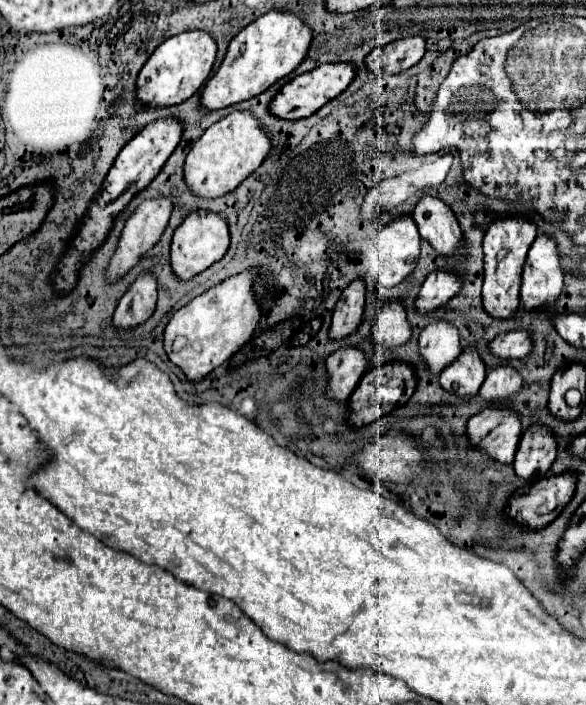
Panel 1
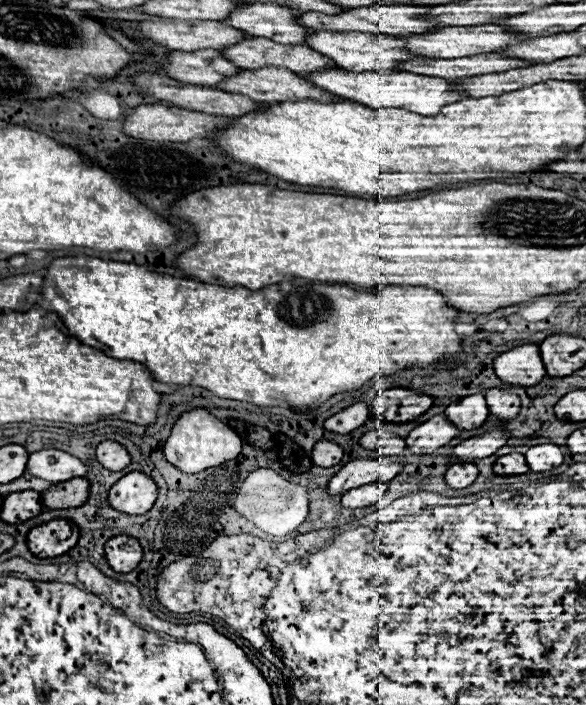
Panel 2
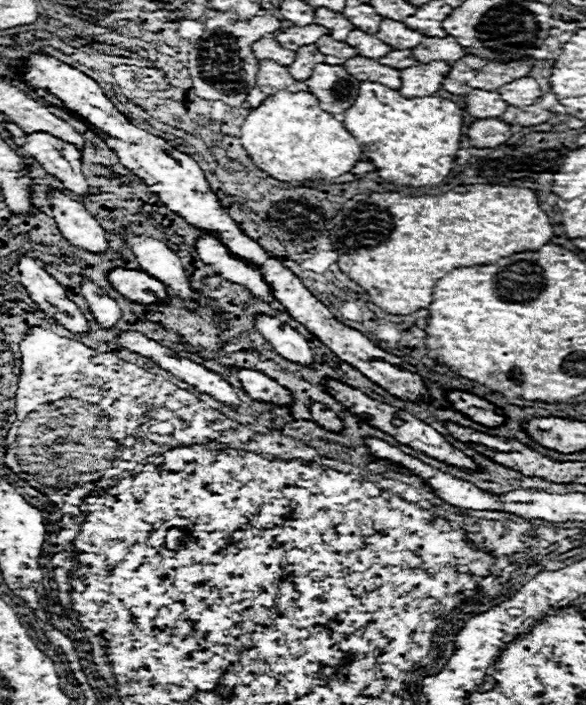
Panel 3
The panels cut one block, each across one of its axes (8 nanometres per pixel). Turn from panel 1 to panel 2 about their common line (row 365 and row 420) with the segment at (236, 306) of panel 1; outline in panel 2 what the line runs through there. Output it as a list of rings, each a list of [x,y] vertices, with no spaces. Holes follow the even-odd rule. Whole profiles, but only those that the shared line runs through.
[[[192,408],[188,412],[182,412],[180,418],[174,422],[172,432],[164,444],[166,460],[186,474],[196,474],[226,460],[232,460],[240,454],[240,450],[242,450],[240,434],[222,420],[218,420],[214,414],[210,414],[208,408]]]

